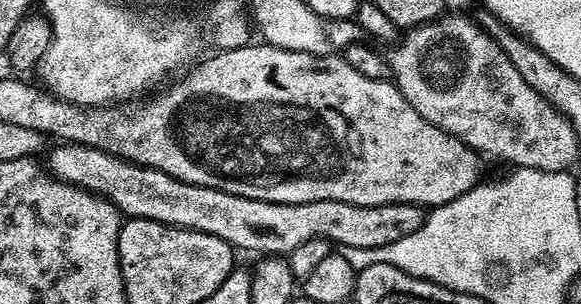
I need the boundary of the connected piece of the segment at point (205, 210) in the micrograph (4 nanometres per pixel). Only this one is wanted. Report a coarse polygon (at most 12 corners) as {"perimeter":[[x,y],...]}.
{"perimeter":[[96,146],[49,170],[127,218],[205,232],[236,251],[306,242],[381,248],[424,207],[266,202],[177,180]]}

